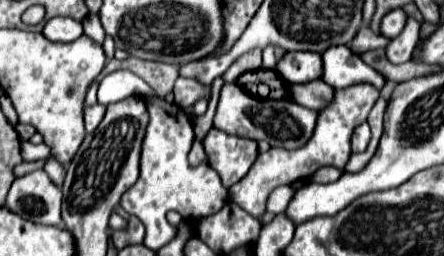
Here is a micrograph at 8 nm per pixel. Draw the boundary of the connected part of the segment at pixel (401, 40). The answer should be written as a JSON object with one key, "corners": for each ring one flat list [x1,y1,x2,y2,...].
{"corners":[[409,16,407,22,405,22,403,32,389,42,389,48,385,48,387,60,391,64,409,62,411,54,413,54,413,50,417,46,417,42,419,42,419,22]]}

